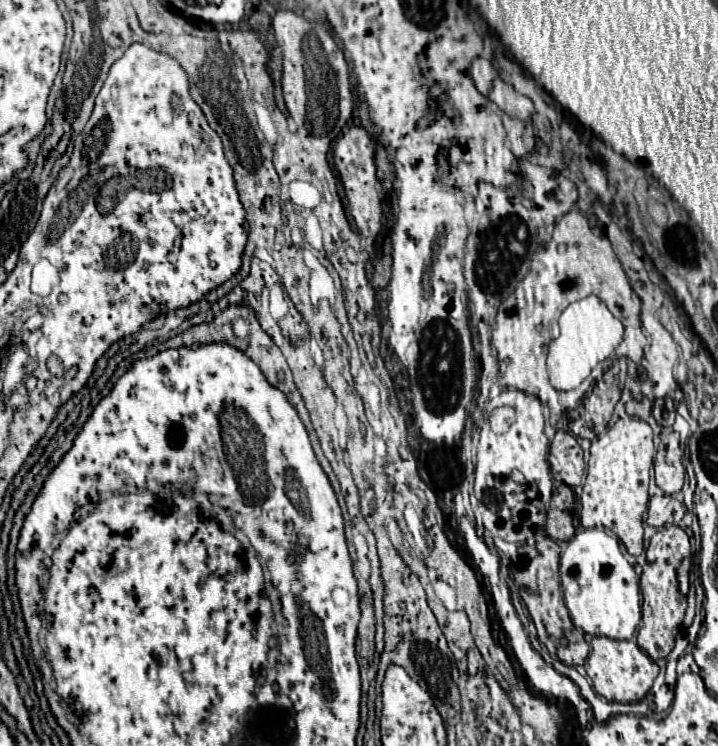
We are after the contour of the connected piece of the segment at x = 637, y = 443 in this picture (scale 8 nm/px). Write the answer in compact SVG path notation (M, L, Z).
M619 418L591 444L587 480L581 492L581 526L603 526L619 536L631 556L643 550L643 510L647 510L647 486L653 458L653 432L639 418Z

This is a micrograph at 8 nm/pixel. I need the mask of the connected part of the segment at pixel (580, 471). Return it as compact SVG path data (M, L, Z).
M557 432L551 440L551 454L549 464L553 478L575 488L585 480L585 468L583 468L583 450L577 444L575 436L569 432Z

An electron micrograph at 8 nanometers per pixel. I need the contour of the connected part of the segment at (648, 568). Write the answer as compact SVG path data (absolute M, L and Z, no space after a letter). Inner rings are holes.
M679 526L661 528L653 534L647 548L647 564L641 574L641 594L643 594L643 622L637 632L637 644L653 660L665 658L675 642L677 630L683 622L687 608L687 590L689 590L689 568L691 568L691 550L689 536Z

